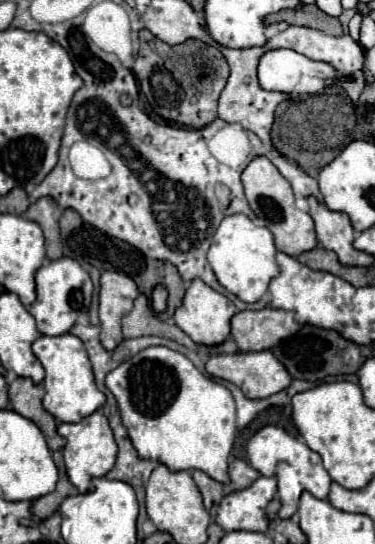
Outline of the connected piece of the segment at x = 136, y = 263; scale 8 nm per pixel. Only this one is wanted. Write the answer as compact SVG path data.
M65 209L65 211L63 211L59 225L61 225L61 239L63 239L63 247L65 247L65 249L63 249L63 255L65 255L65 257L71 257L71 259L75 259L75 261L79 261L79 263L89 263L89 265L93 265L93 267L97 267L97 269L101 269L101 271L107 269L107 271L125 273L125 275L129 275L129 277L137 283L139 291L141 291L143 295L147 295L147 297L151 295L151 289L153 289L157 283L163 283L163 285L169 289L169 307L167 307L167 311L161 315L161 319L169 319L169 317L175 313L175 309L183 303L181 285L183 285L183 289L185 289L185 283L181 283L179 271L177 271L177 267L175 267L173 263L169 263L169 261L159 261L159 259L147 259L147 257L145 257L141 251L137 251L135 247L131 247L131 245L127 245L127 243L123 243L123 241L119 241L119 239L113 239L113 237L101 233L99 229L91 227L89 223L85 223L85 221L81 219L81 215L79 215L77 211L73 211L73 209Z

